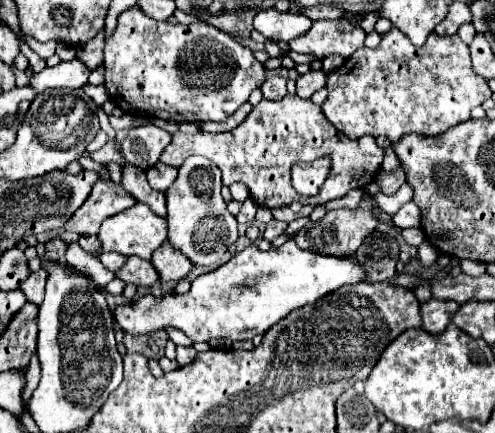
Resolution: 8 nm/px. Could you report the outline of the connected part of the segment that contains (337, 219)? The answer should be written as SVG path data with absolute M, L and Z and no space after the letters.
M364 196L362 206L358 210L348 210L348 208L342 208L342 210L332 210L332 212L326 212L324 218L320 218L318 222L310 222L306 224L296 236L294 236L294 242L304 248L304 250L310 250L310 252L316 252L316 254L326 254L326 256L354 256L356 250L360 248L362 240L374 232L374 228L378 226L376 218L372 216L372 208L374 208L374 200Z

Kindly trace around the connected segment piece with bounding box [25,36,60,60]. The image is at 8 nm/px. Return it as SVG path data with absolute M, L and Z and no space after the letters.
M25 36L25 40L28 46L44 60L55 54L56 47L60 43L59 40L50 40L46 43L41 43L28 36Z

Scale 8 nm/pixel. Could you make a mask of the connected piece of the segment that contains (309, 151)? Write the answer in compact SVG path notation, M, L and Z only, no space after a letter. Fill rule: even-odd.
M286 94L282 100L262 100L236 130L216 134L204 130L198 130L196 134L184 134L178 130L160 160L178 168L192 154L210 158L220 168L224 186L242 182L248 186L250 196L258 206L280 208L292 204L294 200L300 200L302 204L324 204L328 200L346 196L350 190L368 186L380 170L386 152L376 146L372 136L348 140L322 116L320 106ZM318 158L330 158L330 182L324 182L322 196L304 198L292 188L290 168L296 162Z

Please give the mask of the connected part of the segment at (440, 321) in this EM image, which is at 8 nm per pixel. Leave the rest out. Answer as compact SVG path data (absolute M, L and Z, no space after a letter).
M430 298L428 302L422 302L420 308L422 308L422 328L428 332L444 332L444 328L450 324L450 316L458 310L458 304L452 300Z

